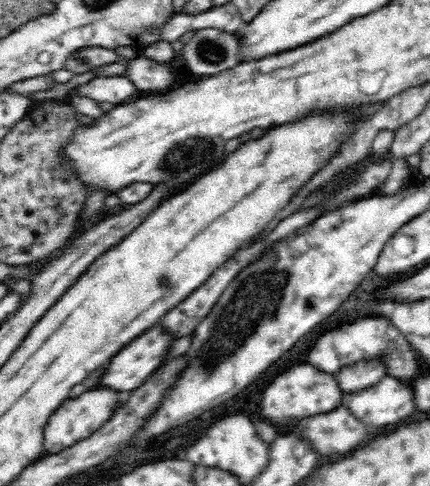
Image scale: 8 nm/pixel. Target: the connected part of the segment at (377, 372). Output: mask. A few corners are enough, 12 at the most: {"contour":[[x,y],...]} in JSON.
{"contour":[[382,356],[334,373],[342,393],[363,390],[388,376]]}

